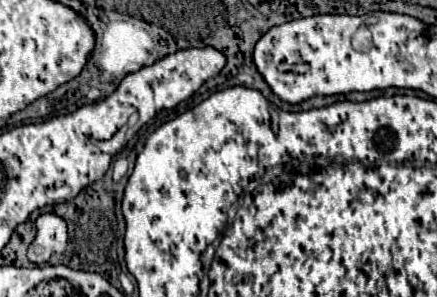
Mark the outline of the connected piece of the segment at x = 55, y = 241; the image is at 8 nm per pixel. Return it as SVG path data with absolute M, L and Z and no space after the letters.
M44 214L36 218L36 238L28 246L28 260L34 264L46 264L54 254L62 254L68 244L66 222L58 216Z

